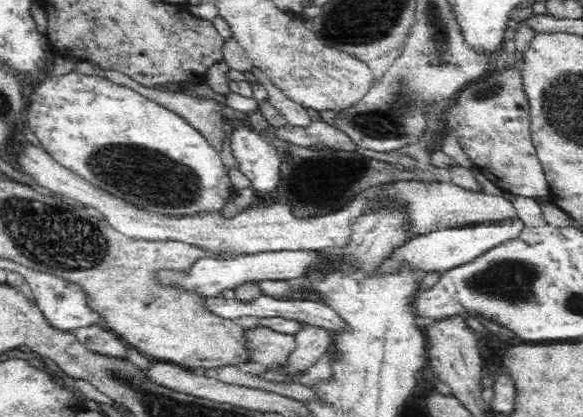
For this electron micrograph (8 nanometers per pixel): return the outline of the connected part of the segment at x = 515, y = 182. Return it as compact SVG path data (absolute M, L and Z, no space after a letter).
M515 68L505 69L485 77L480 82L464 88L456 99L453 107L444 113L445 122L454 135L457 136L463 152L481 171L487 180L495 183L503 193L517 197L549 197L549 185L545 182L542 166L538 161L535 149L529 135L529 106L522 90L520 72Z

